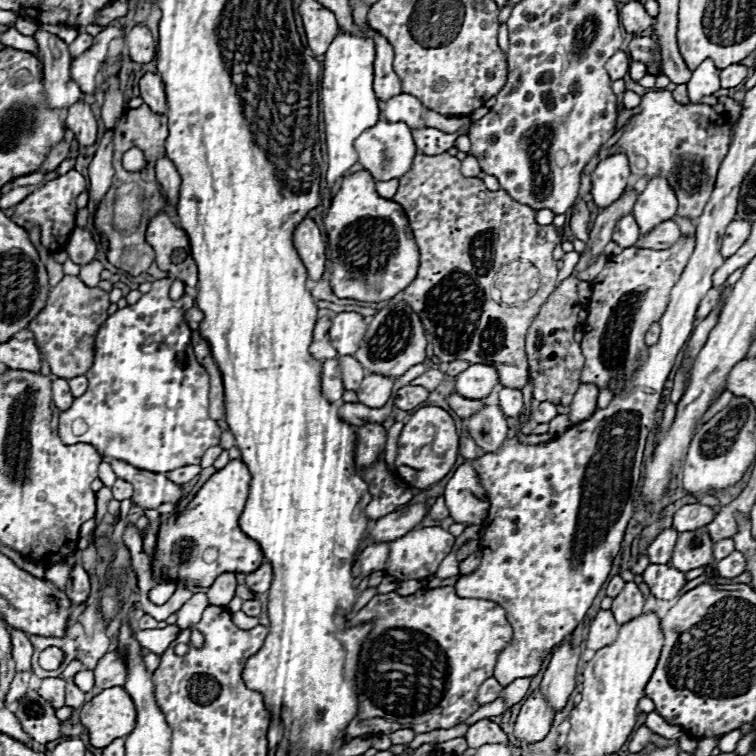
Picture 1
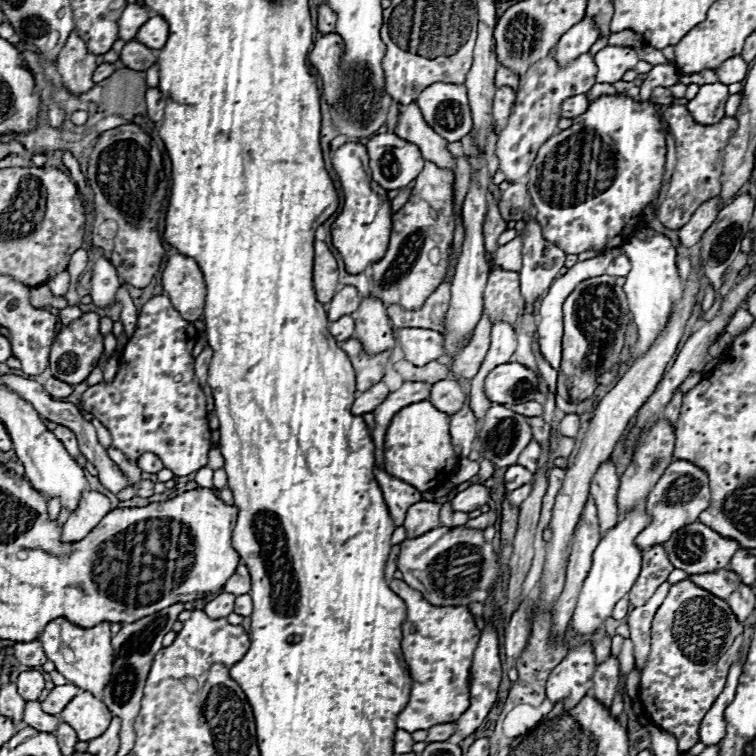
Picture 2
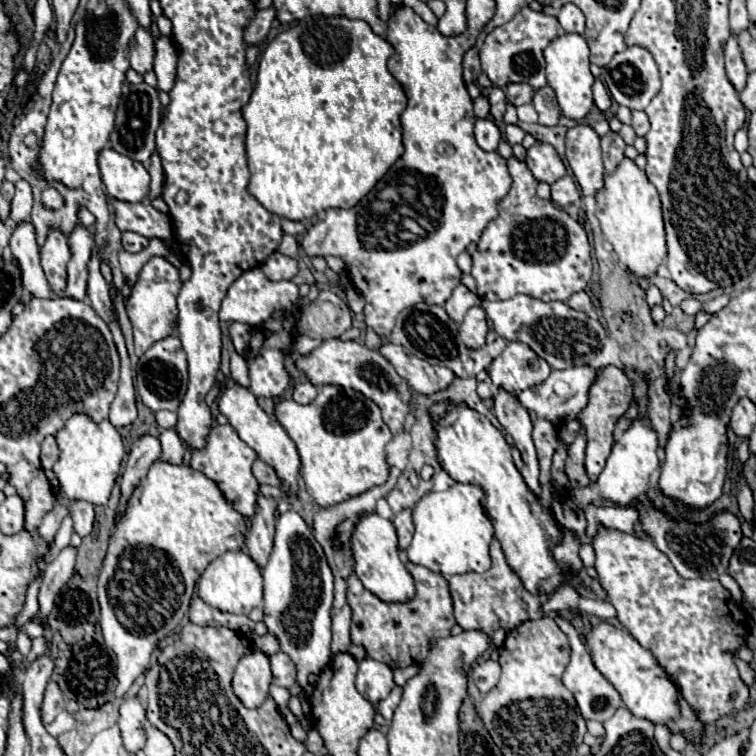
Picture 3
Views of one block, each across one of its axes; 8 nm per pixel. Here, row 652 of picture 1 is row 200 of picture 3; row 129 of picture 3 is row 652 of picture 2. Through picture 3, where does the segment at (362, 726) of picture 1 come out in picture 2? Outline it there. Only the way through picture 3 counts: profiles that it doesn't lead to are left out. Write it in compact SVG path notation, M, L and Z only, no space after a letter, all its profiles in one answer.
M392 580L390 588L408 606L408 618L402 626L402 654L412 676L410 702L404 712L398 714L396 726L406 732L416 732L428 730L436 724L454 722L468 708L470 664L480 630L466 606L432 606L402 580Z

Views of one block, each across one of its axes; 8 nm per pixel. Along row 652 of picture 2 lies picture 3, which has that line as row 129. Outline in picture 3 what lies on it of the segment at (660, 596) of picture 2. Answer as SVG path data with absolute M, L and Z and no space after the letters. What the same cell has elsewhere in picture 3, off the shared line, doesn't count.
M632 112L632 128L638 136L646 136L646 132L650 130L648 116L644 112Z

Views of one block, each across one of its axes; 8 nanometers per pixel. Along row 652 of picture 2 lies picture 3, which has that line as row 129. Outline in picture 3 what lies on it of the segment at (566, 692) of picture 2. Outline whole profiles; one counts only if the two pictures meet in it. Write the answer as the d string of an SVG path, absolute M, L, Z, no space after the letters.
M576 124L566 132L566 160L584 196L596 194L604 184L600 138L588 124Z

